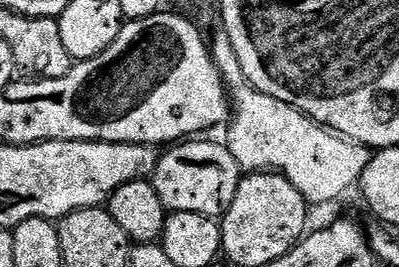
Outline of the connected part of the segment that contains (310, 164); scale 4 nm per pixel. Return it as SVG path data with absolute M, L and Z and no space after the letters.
M216 26L212 36L210 32L210 47L212 61L218 66L230 97L226 147L245 173L279 172L312 206L332 204L339 196L357 187L370 159L370 149L365 144L358 144L325 128L323 124L317 124L304 112L278 102L278 98L270 98L270 94L262 94L248 83L242 74L242 62L238 62L238 54L234 46L230 46L230 34L226 34L223 26Z

